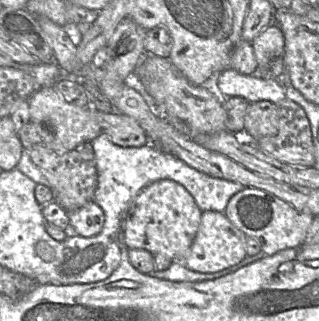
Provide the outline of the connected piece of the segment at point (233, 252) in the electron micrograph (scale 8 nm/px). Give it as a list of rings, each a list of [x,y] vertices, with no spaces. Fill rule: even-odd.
[[[202,212],[201,222],[189,253],[183,263],[192,271],[215,273],[240,263],[246,256],[245,234],[236,228],[224,213]]]

